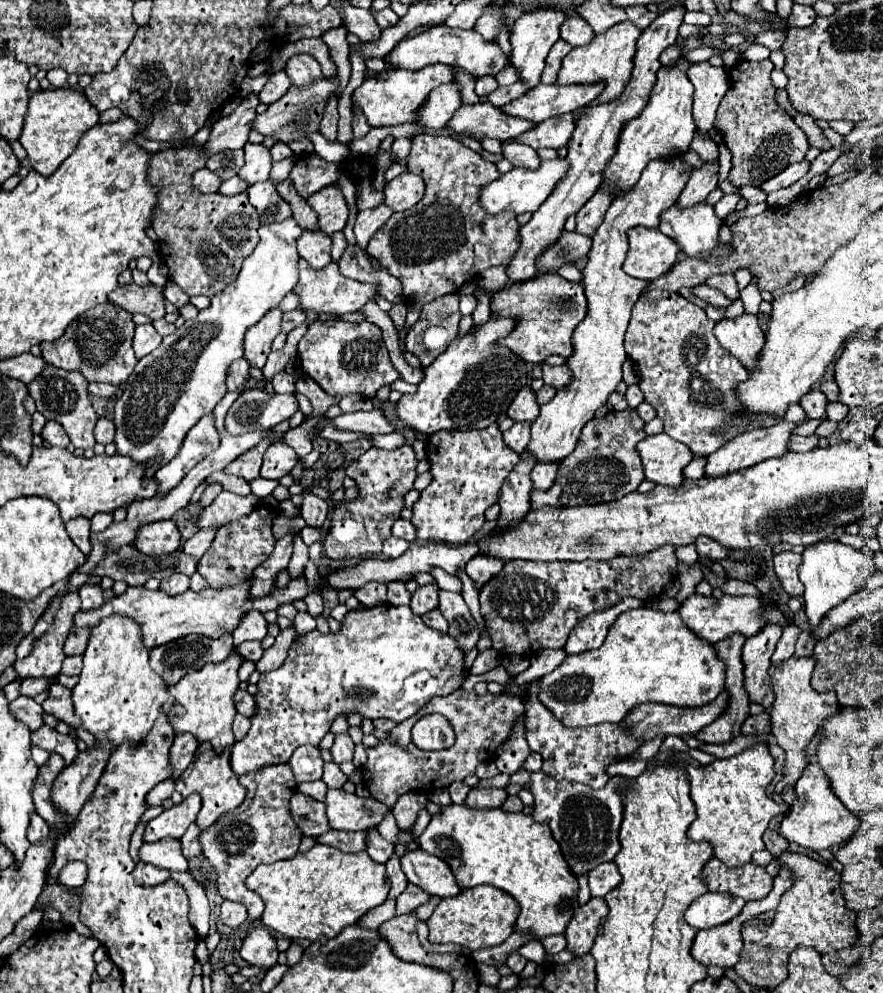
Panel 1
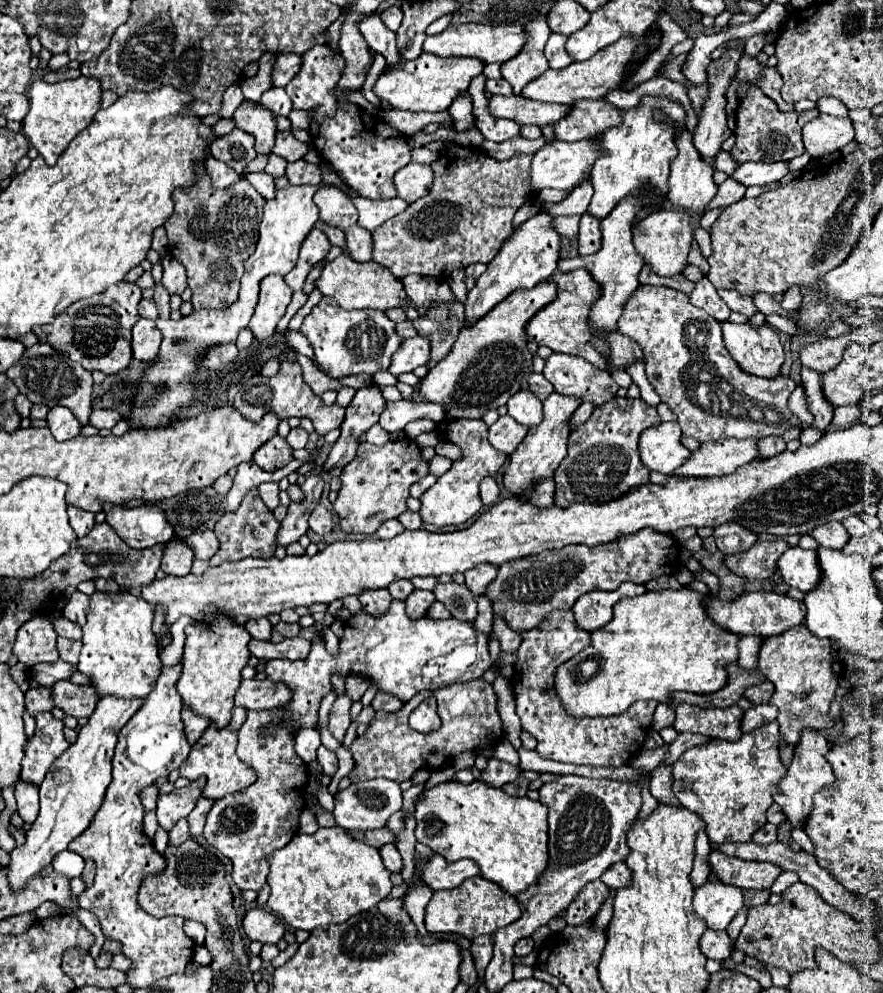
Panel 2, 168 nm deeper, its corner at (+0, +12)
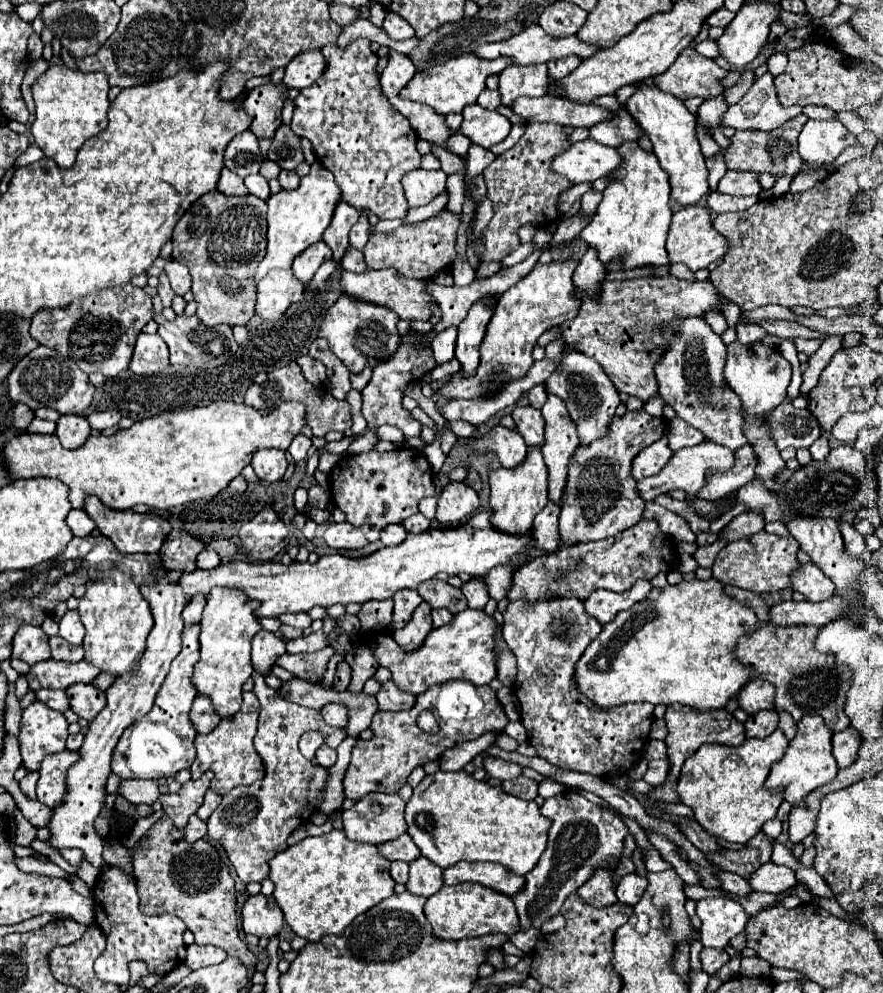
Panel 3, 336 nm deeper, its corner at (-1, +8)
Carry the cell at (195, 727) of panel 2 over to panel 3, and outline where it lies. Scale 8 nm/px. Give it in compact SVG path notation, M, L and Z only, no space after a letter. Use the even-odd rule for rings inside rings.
M197 695L191 709L191 721L199 733L211 733L219 725L221 717L213 713L213 705L209 705L209 697Z

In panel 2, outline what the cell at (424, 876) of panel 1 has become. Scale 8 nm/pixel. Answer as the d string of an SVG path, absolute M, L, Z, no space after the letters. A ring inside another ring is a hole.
M432 853L430 857L416 857L416 865L422 871L422 879L432 889L454 889L464 879L480 875L480 869L470 859L462 859L456 863L446 863L444 857Z

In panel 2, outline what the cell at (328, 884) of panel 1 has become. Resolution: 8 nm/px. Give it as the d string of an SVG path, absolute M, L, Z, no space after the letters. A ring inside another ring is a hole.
M318 829L312 835L296 833L280 851L268 857L270 899L268 909L294 929L328 929L332 923L344 923L360 911L372 909L392 889L390 873L384 869L376 847L356 841L346 829Z

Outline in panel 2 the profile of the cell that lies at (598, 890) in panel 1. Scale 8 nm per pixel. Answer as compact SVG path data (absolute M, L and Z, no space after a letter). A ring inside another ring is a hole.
M620 863L620 865L612 865L612 869L606 869L604 877L600 877L600 881L606 883L610 889L620 889L620 887L630 885L630 881L632 881L630 877L632 877L632 873L626 867L626 863Z

